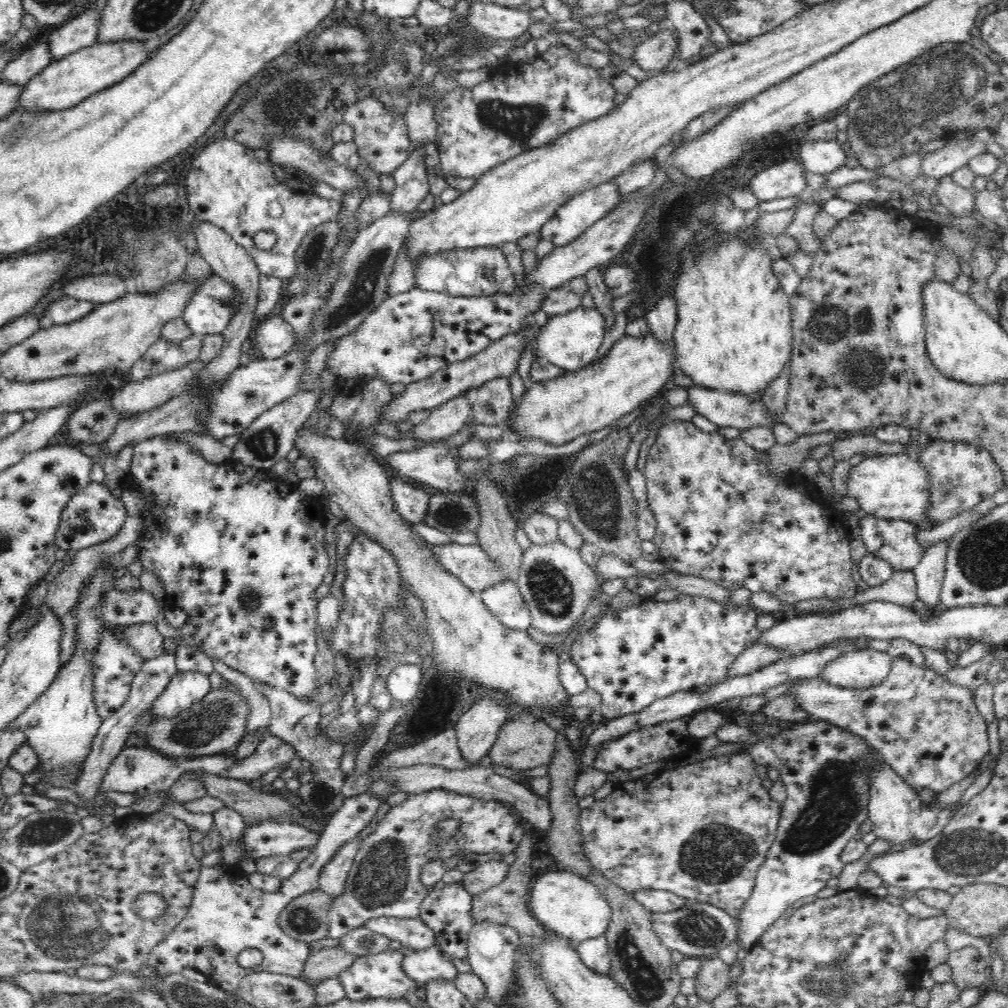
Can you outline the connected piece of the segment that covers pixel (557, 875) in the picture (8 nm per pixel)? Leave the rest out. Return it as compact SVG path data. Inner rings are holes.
M567 871L536 873L530 888L528 906L533 917L547 930L576 944L605 934L612 908L594 884Z

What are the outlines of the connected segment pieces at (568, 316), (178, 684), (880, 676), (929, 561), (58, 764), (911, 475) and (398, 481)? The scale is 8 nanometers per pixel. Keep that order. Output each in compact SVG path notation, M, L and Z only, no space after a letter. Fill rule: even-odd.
M580 306L570 312L547 318L547 322L535 336L535 346L540 352L541 358L566 372L576 371L592 364L597 359L604 334L606 334L604 315L596 307L584 308Z
M181 672L172 676L162 694L154 701L154 718L169 719L180 711L186 711L192 704L202 700L210 692L208 675L198 672Z
M871 646L846 652L828 662L820 676L827 683L844 688L872 688L882 684L890 670L893 659L887 652Z
M947 541L925 550L921 561L913 568L916 579L917 598L928 609L936 609L940 603L940 594L945 577L945 560L947 559Z
M108 558L101 560L89 578L86 589L79 595L78 610L74 620L76 623L76 649L69 661L61 668L52 684L36 699L16 720L7 724L3 730L21 730L36 751L38 769L42 773L42 781L52 786L72 787L78 780L86 757L90 754L91 746L101 722L97 711L92 686L92 656L96 654L99 639L107 628L104 621L98 617L100 602L106 592L112 590L116 578L114 568Z
M904 452L895 455L877 455L863 459L858 465L849 470L848 497L858 501L860 509L866 514L871 514L878 518L902 519L916 521L919 524L927 525L925 510L928 509L928 498L930 498L930 481L928 480L925 468L918 459L908 457Z
M394 475L389 479L395 511L410 523L422 523L426 518L430 496L402 477Z

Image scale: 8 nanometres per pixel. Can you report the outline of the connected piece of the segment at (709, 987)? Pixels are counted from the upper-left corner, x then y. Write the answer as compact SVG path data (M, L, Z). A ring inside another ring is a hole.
M720 957L703 958L700 971L695 978L698 998L710 1002L720 992L727 990L730 970Z

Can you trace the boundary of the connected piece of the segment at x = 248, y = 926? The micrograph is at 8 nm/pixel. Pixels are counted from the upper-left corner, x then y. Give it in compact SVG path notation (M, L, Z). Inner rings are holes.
M370 791L345 799L342 808L334 812L331 822L321 832L318 844L310 849L308 858L299 864L298 871L289 880L283 881L276 893L262 892L252 887L248 875L238 865L228 868L202 866L188 915L158 946L152 948L143 969L156 970L160 974L176 974L193 968L206 975L208 983L228 993L237 992L242 980L254 972L302 977L305 962L312 952L311 947L309 943L288 936L280 928L278 918L292 900L319 888L322 868L332 860L342 844L360 836L382 803L382 799ZM246 948L256 948L263 954L259 966L242 968L238 964L236 958Z

